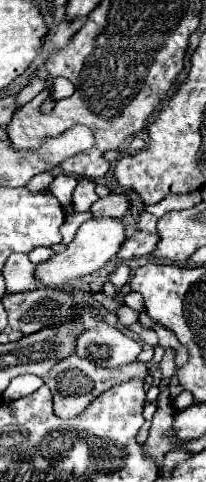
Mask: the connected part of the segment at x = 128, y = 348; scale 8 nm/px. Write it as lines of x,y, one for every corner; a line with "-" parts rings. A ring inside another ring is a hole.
105,322
77,338
77,356
101,368
115,368
135,362
139,354
141,344
137,340

